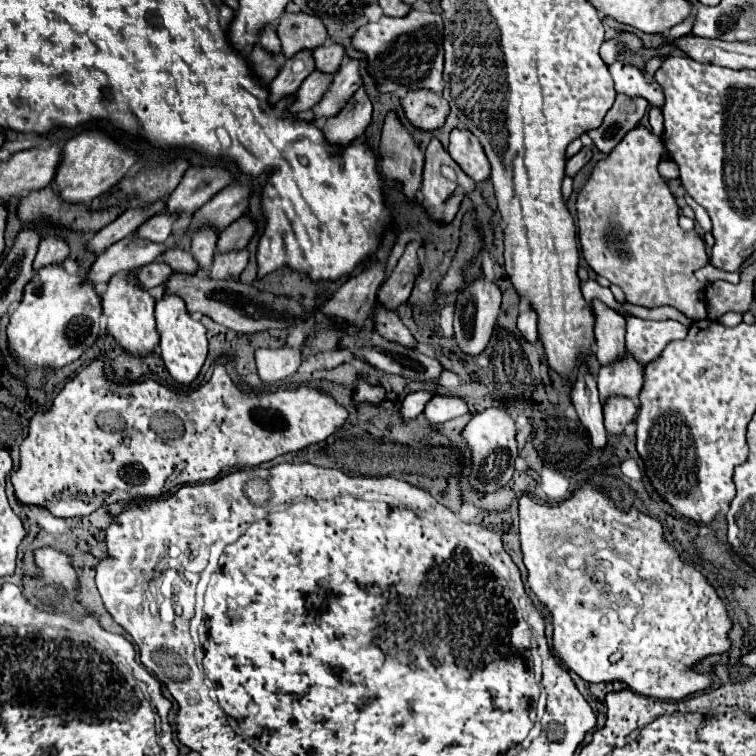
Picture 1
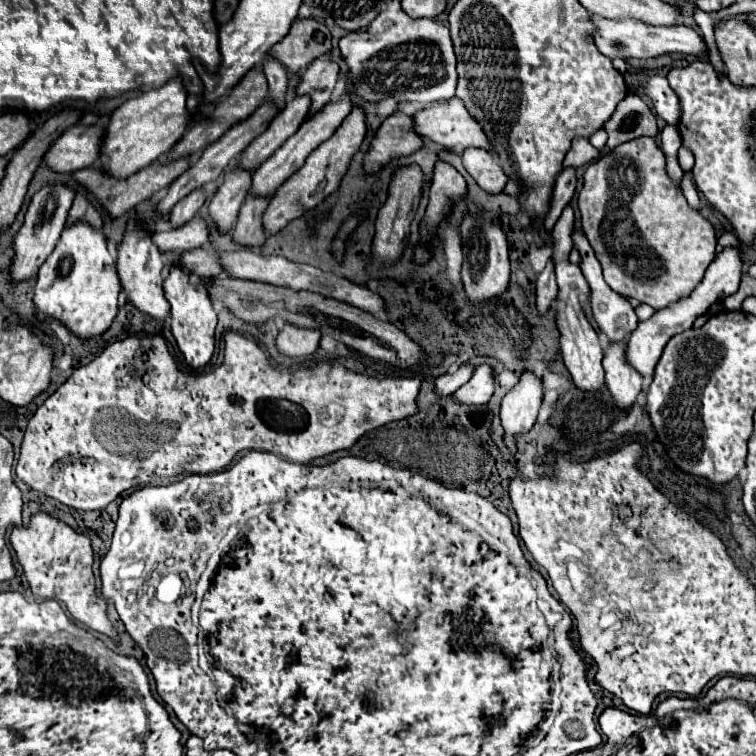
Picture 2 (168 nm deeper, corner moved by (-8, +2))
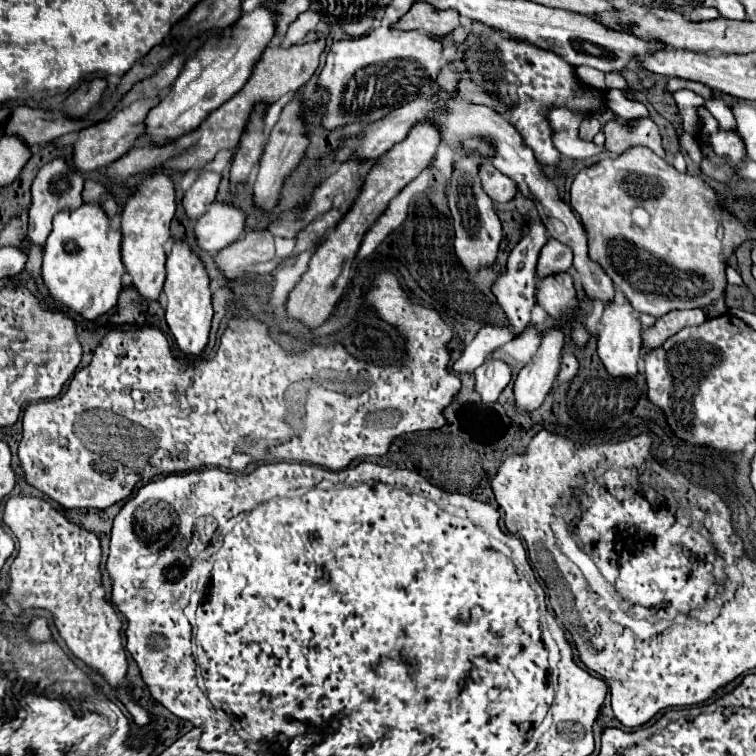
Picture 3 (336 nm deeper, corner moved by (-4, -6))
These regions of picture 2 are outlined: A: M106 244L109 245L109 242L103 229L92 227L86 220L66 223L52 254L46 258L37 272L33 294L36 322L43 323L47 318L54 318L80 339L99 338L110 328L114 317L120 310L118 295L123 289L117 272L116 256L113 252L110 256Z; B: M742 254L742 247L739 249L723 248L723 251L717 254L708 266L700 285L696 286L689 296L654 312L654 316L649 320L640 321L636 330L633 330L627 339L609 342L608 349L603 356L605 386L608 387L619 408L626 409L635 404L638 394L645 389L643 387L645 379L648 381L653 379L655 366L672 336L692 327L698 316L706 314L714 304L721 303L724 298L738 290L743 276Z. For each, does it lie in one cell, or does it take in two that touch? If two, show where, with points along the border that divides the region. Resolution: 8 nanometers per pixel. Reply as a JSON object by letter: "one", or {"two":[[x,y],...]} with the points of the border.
{"A":"one","B":{"two":[[627,339],[624,343],[624,356],[645,378]]}}

